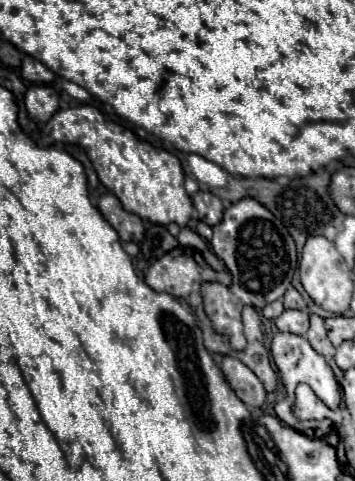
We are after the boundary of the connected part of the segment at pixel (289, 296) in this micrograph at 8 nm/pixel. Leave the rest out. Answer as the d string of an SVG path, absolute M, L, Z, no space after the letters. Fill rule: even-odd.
M290 287L290 289L284 293L282 303L284 303L284 309L306 309L306 303L304 303L302 295L300 295L294 287Z

